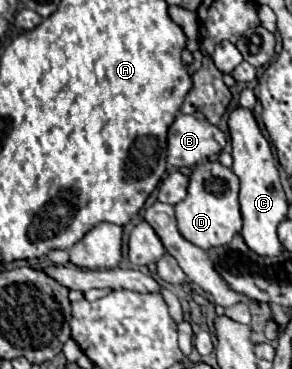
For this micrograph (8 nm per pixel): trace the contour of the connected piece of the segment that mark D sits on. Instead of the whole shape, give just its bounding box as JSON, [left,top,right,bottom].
[175,160,243,250]

